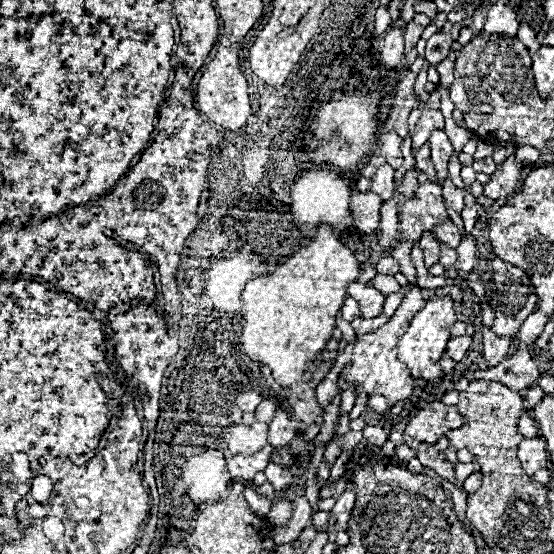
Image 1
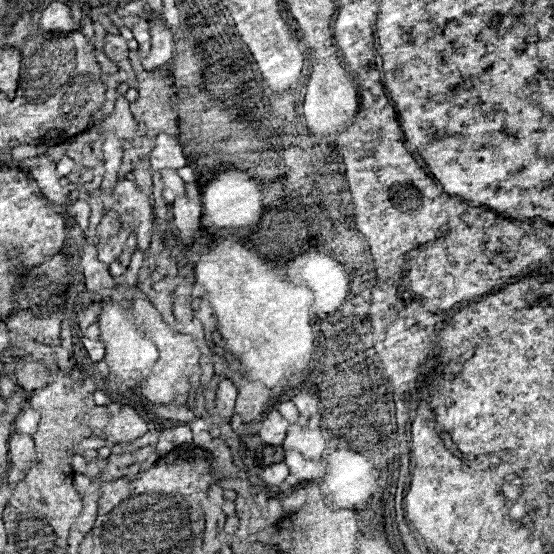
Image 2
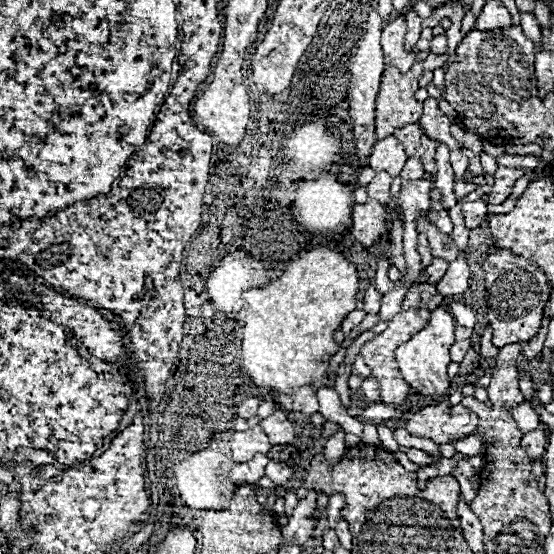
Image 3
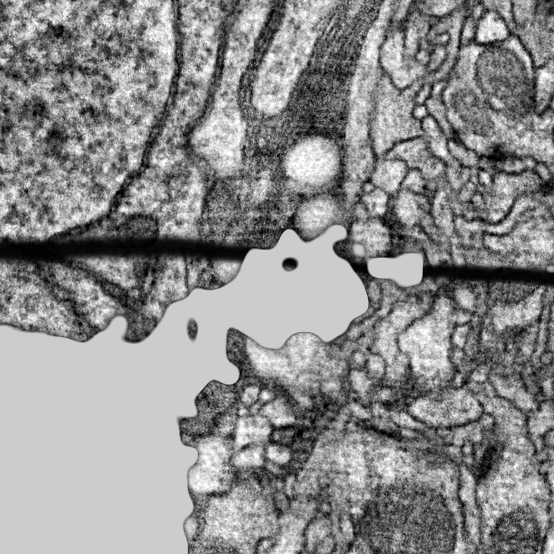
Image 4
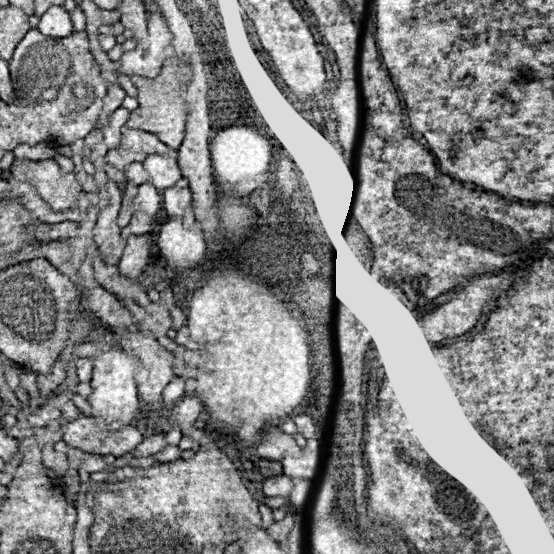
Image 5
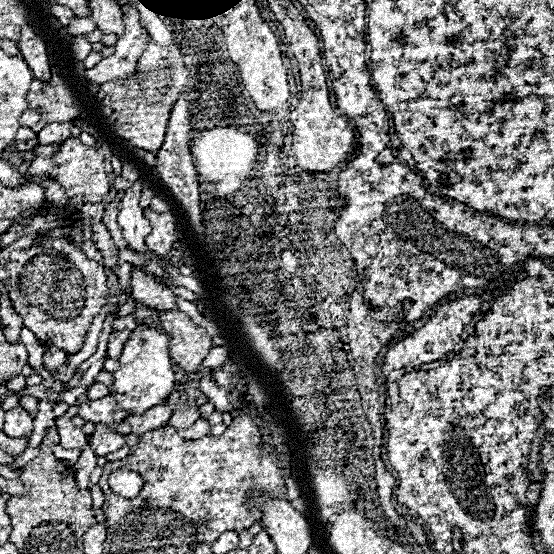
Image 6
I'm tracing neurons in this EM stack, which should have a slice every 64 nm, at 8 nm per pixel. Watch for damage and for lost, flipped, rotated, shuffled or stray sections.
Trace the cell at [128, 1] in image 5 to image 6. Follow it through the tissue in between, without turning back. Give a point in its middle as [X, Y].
[108, 15]

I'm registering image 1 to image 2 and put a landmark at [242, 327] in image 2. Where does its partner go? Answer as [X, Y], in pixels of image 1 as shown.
[311, 327]

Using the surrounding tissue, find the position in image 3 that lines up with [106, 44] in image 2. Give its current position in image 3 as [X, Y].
[447, 44]

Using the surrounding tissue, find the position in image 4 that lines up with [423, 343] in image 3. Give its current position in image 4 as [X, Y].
[425, 327]

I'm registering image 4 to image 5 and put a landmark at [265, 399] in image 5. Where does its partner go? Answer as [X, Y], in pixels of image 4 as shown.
[287, 372]

